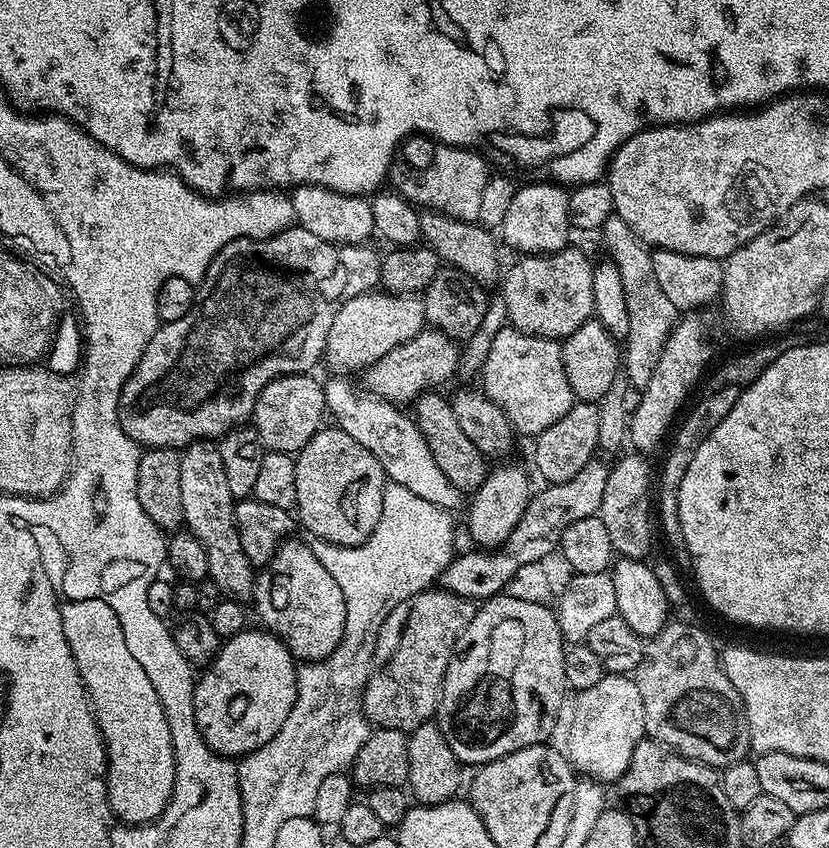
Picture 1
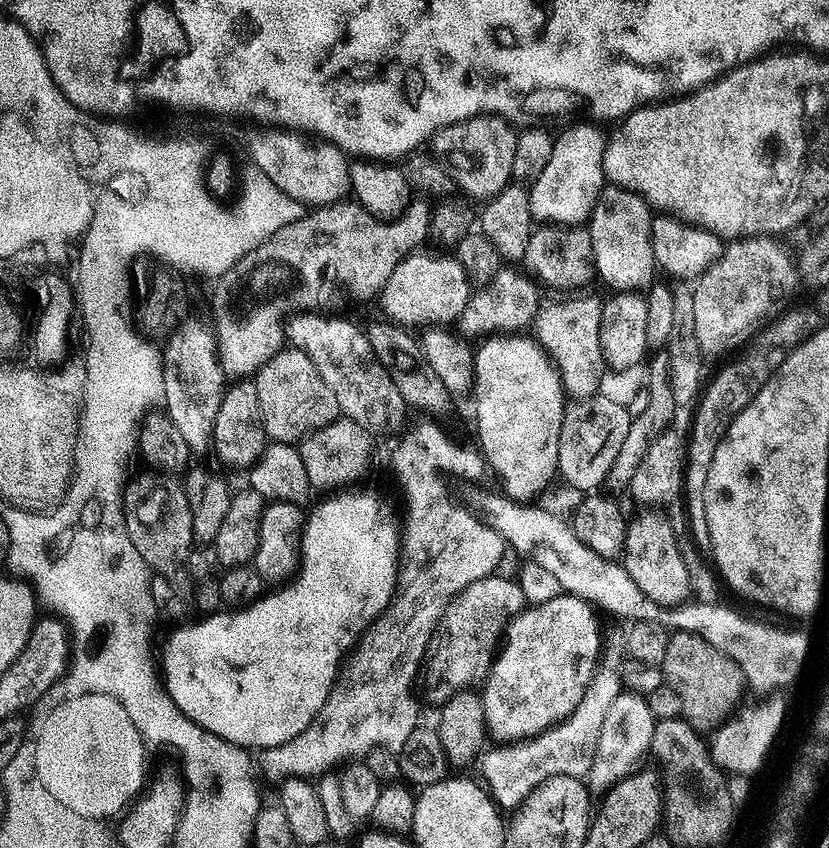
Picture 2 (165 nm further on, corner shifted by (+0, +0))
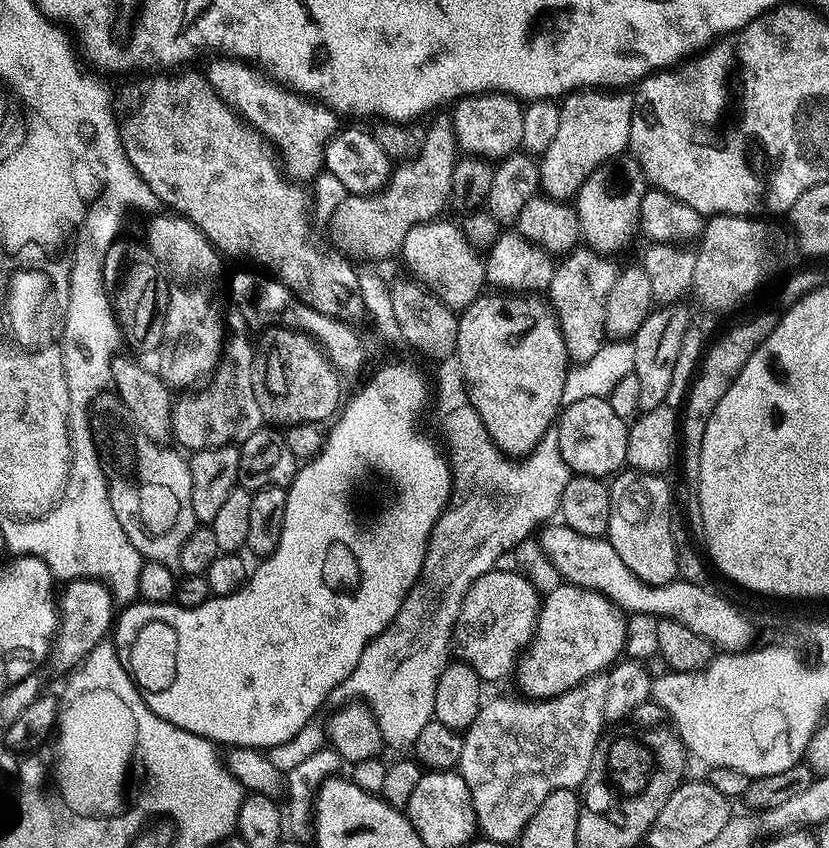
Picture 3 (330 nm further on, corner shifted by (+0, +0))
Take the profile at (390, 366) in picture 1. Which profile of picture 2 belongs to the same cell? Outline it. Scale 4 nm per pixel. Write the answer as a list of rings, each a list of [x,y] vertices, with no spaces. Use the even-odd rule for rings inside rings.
[[[501,267],[493,272],[491,280],[481,283],[480,288],[471,293],[468,305],[460,311],[454,328],[461,337],[469,341],[491,338],[497,334],[512,334],[522,330],[535,319],[542,307],[542,299],[536,291],[537,285],[521,271]],[[469,336],[469,337],[468,337]],[[480,336],[480,337],[479,337]],[[472,339],[472,340],[471,340]]]

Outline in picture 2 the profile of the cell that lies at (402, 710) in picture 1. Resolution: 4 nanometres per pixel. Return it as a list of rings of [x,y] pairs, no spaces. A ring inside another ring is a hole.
[[[497,574],[482,578],[478,582],[470,582],[468,586],[455,593],[445,603],[444,610],[440,614],[440,620],[436,623],[436,629],[432,631],[432,638],[428,641],[428,650],[422,661],[422,680],[424,676],[424,692],[435,702],[443,702],[456,692],[467,689],[472,680],[472,675],[479,670],[489,659],[488,647],[496,636],[496,631],[501,631],[502,625],[511,614],[525,607],[526,601],[519,583],[515,579],[500,577]]]

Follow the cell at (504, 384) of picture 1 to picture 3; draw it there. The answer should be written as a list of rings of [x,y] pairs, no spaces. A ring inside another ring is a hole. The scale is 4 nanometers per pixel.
[[[577,246],[557,263],[554,278],[546,289],[550,307],[560,321],[564,345],[573,361],[594,358],[606,342],[606,302],[618,273],[618,265],[612,260],[615,259],[611,255],[598,253],[587,246]]]

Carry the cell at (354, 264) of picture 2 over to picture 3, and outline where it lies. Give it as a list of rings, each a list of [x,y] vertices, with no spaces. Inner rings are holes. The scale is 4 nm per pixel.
[[[442,114],[442,122],[433,119],[424,128],[424,141],[420,151],[412,157],[397,163],[391,169],[388,183],[371,196],[349,194],[338,208],[334,224],[348,240],[356,243],[360,252],[365,252],[372,260],[384,260],[387,256],[396,256],[406,234],[414,226],[425,224],[427,220],[437,219],[452,196],[452,167],[458,159],[456,140],[450,140],[451,119]]]

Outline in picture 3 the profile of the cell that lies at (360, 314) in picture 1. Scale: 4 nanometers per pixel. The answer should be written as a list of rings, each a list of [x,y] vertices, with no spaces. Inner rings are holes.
[[[437,218],[425,224],[414,226],[406,234],[399,255],[404,256],[404,264],[415,279],[425,284],[447,308],[463,310],[469,308],[485,291],[484,261],[481,253],[462,234],[459,223]]]

